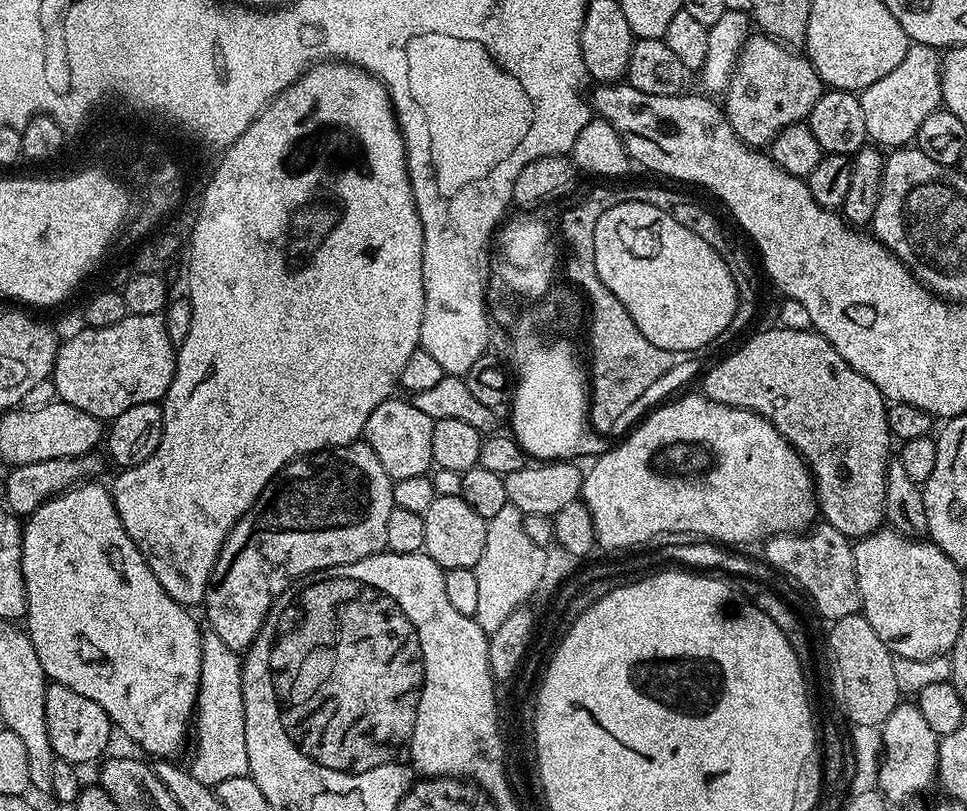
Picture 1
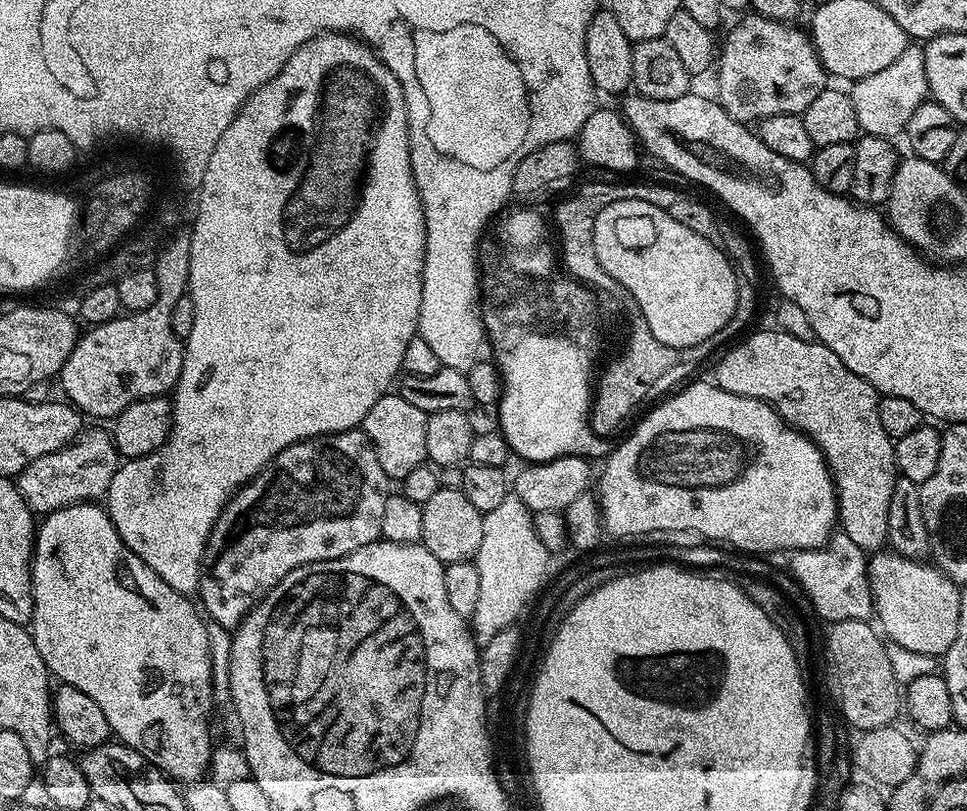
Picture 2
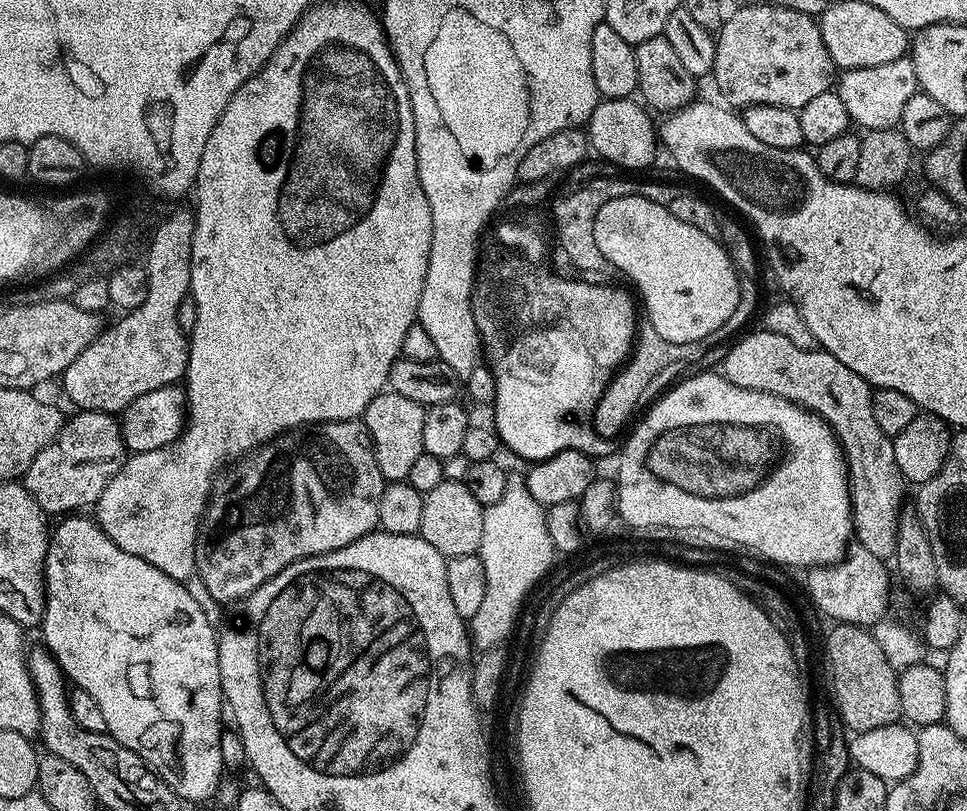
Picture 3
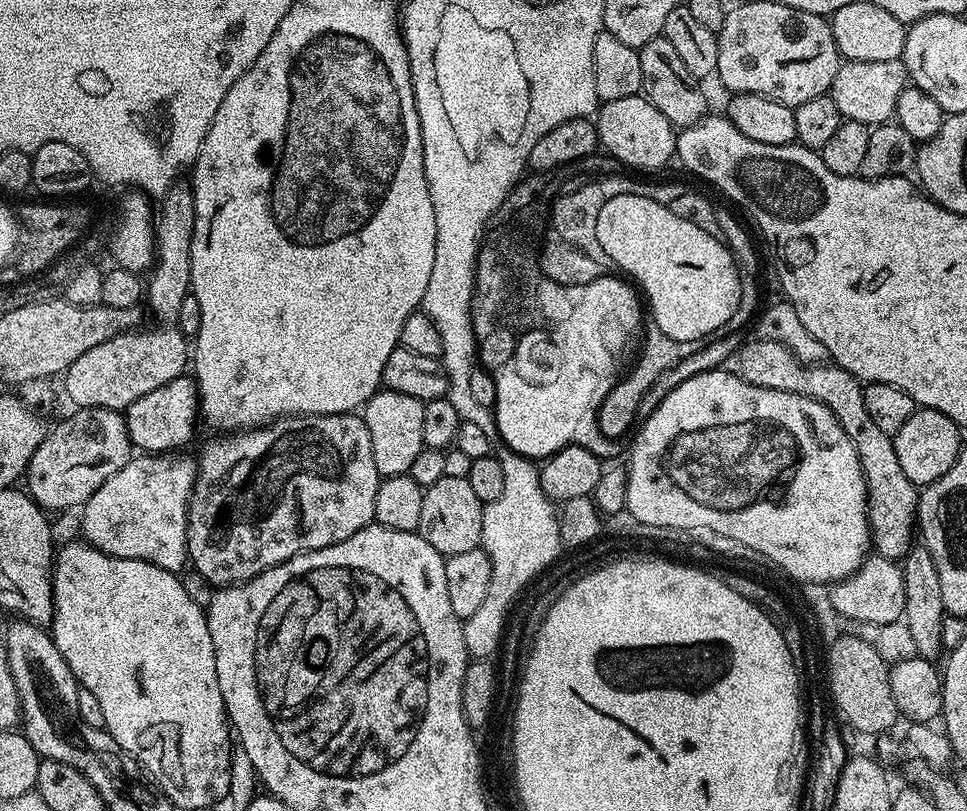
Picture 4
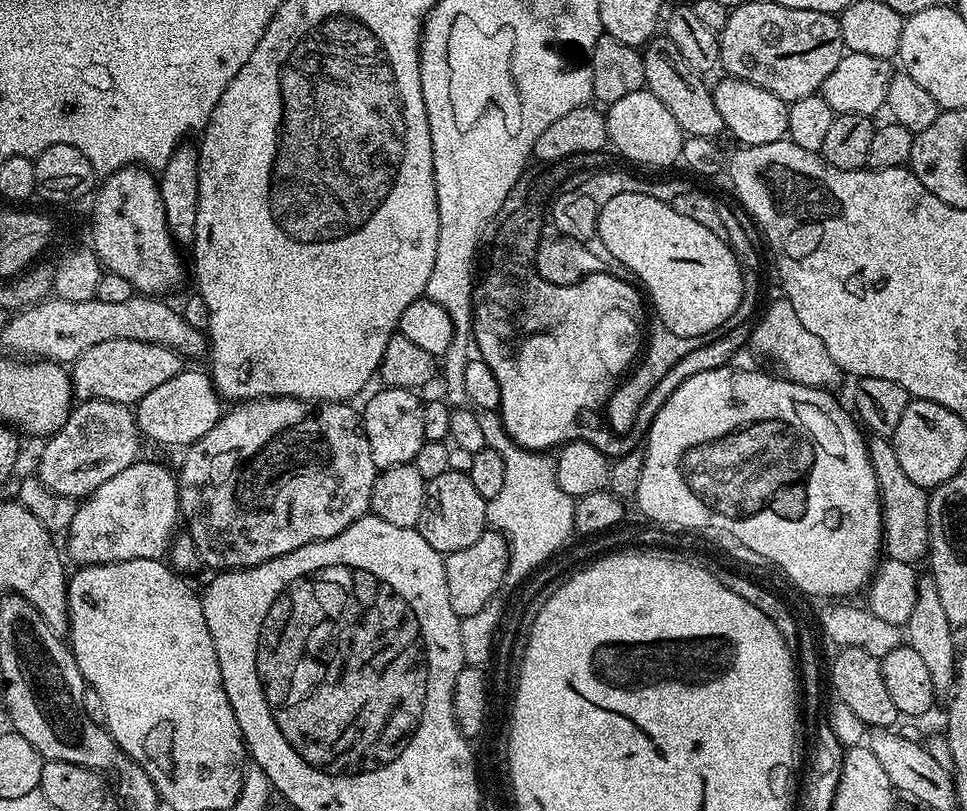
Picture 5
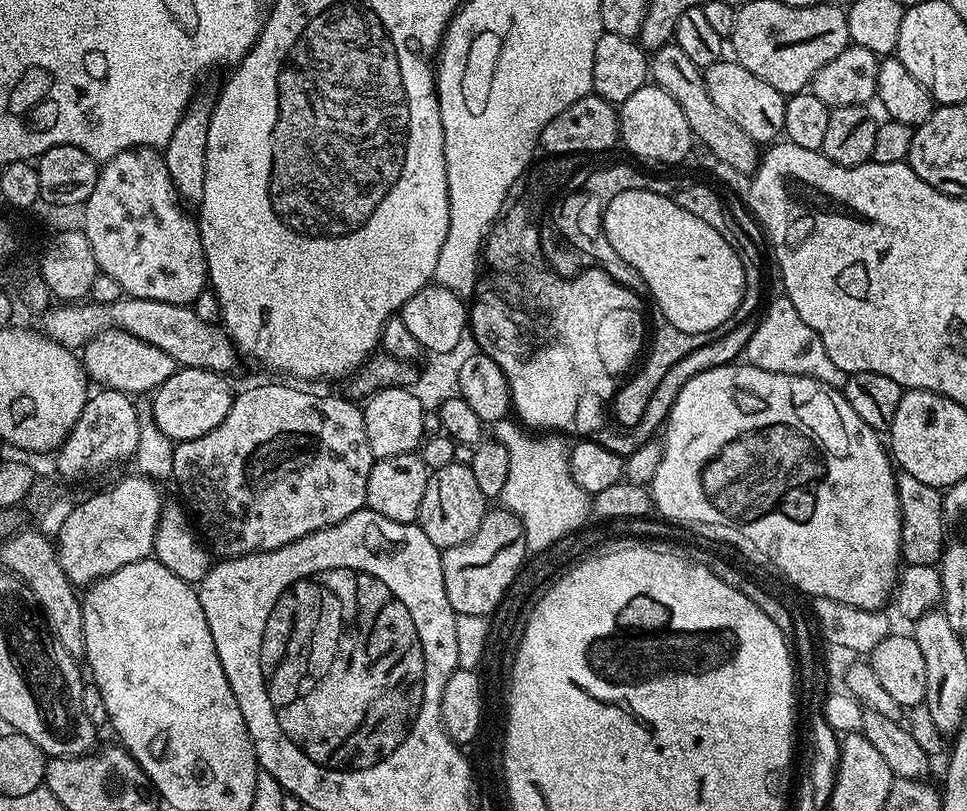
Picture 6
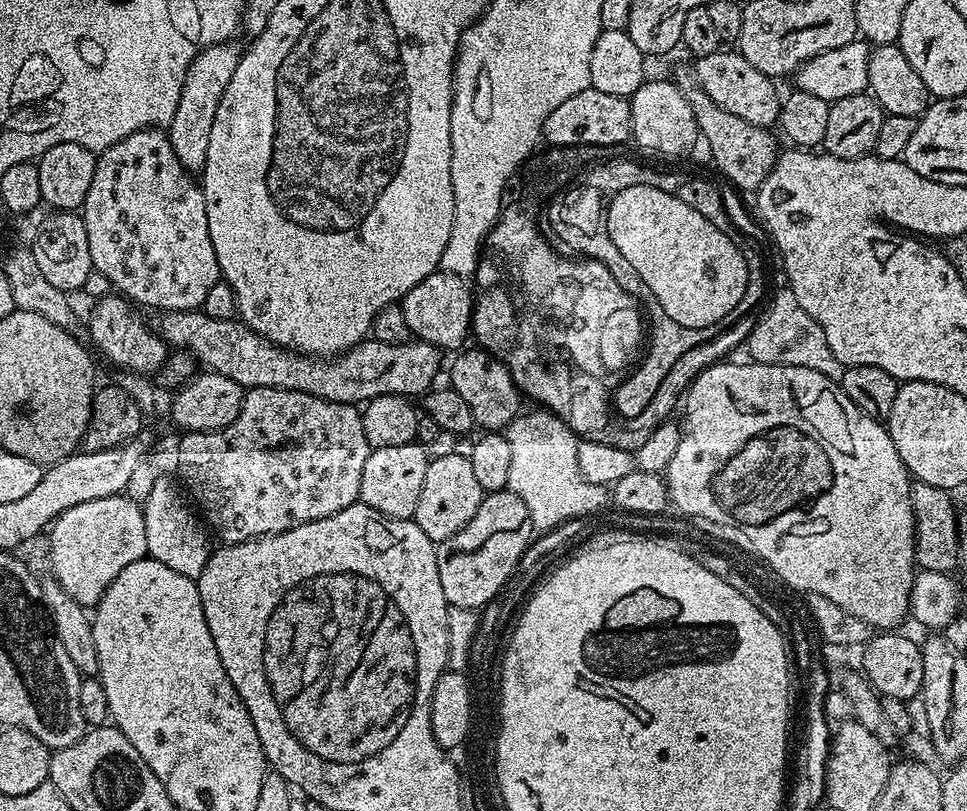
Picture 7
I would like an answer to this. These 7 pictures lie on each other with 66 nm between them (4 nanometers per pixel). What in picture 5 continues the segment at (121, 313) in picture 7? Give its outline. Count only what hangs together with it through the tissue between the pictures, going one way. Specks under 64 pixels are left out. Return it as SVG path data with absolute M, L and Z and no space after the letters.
M133 340L98 342L98 346L90 346L86 354L70 365L72 390L77 401L109 400L129 406L136 405L150 390L162 386L162 382L174 378L181 370L182 358L174 350Z

